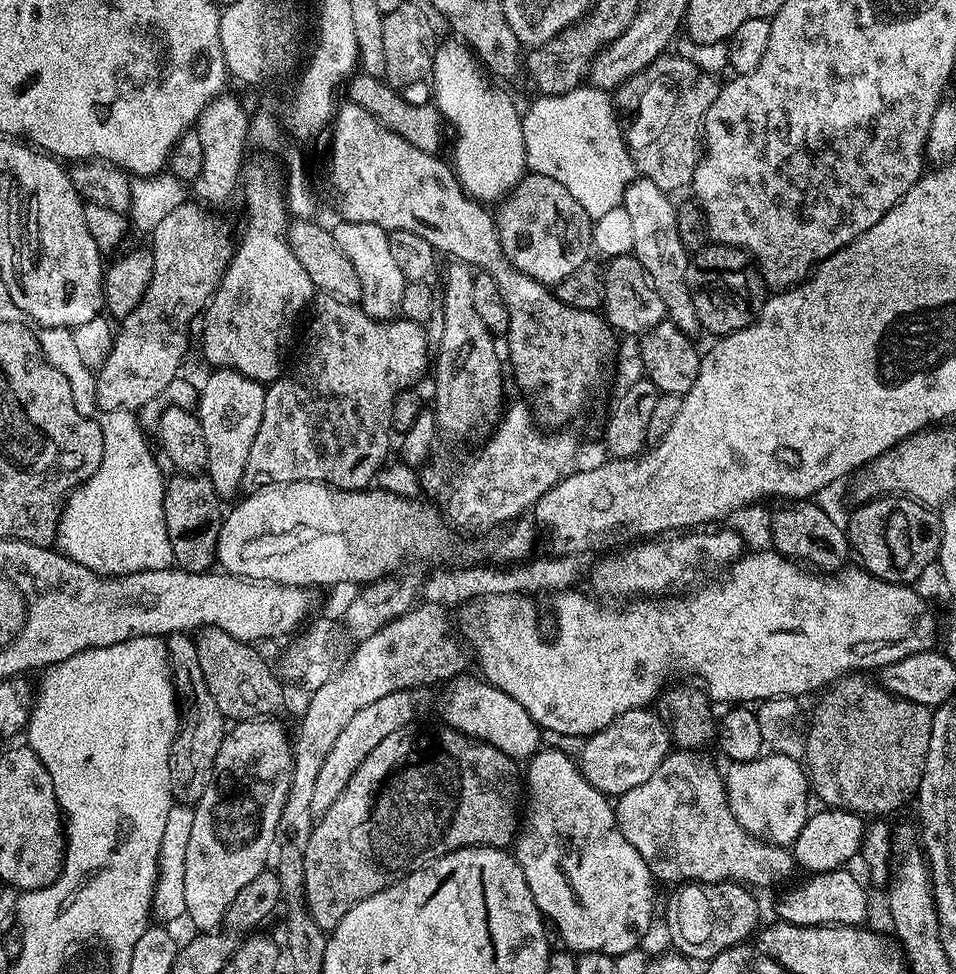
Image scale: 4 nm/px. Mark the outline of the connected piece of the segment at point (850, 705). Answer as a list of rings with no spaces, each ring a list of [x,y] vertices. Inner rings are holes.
[[[849,674],[835,681],[835,683],[819,697],[819,699],[821,698],[820,705],[817,706],[816,713],[813,714],[812,721],[808,724],[808,737],[804,740],[802,767],[807,775],[808,783],[811,791],[814,793],[815,799],[817,796],[817,798],[824,803],[821,805],[841,812],[858,812],[868,818],[888,818],[884,816],[890,815],[891,812],[898,811],[907,800],[909,803],[919,789],[920,779],[926,766],[926,754],[930,750],[930,730],[932,729],[933,709],[922,706],[921,704],[915,704],[909,700],[902,700],[897,696],[892,696],[889,692],[884,691],[883,688],[873,683],[873,681],[872,685],[870,681],[863,680],[864,678],[865,677],[860,674]]]

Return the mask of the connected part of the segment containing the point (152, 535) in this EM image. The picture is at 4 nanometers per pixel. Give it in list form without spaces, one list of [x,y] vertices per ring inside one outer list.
[[[131,411],[99,413],[100,465],[81,488],[69,494],[56,524],[55,547],[74,562],[96,572],[104,572],[107,564],[115,562],[116,556],[169,555],[160,509],[165,481],[160,480],[160,468],[128,412]]]

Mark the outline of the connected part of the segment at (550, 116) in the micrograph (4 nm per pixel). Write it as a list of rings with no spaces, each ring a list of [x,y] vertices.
[[[588,86],[573,88],[561,96],[537,95],[536,101],[529,106],[528,113],[523,113],[520,122],[527,167],[537,176],[554,178],[554,182],[558,182],[558,186],[570,194],[577,209],[593,221],[602,218],[602,214],[621,207],[624,189],[638,176],[628,146],[624,143],[622,124],[616,121],[612,100],[608,96],[611,95],[607,91],[593,90]]]

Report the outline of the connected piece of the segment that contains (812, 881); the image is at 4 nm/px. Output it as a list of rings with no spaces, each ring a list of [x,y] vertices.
[[[844,868],[832,872],[814,872],[807,877],[805,884],[785,887],[776,900],[777,921],[798,926],[821,927],[825,924],[863,925],[868,916],[868,896],[864,888]]]

